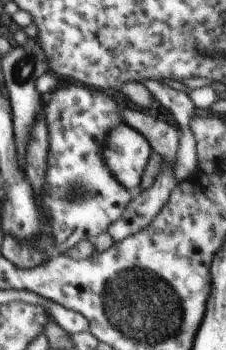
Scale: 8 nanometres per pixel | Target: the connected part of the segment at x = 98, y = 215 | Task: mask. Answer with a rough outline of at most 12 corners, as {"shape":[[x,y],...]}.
{"shape":[[62,82],[42,109],[54,253],[94,242],[136,194],[101,149],[110,95]]}

